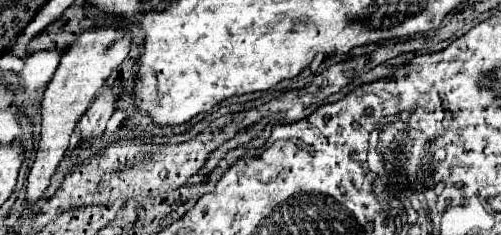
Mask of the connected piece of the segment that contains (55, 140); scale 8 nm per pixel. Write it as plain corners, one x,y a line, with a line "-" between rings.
100,25
96,29
90,29
82,33
66,51
62,57
42,101
42,133
40,133
40,147
36,151
36,161
34,167
30,169
28,175
28,187
26,195
30,203
36,203
42,193
50,185
50,177
54,175
58,163
62,161
70,135
88,109
90,101
98,95
98,91
104,87
106,79
110,73
128,57
130,53
130,43
132,43
132,33
130,31
118,31
118,25

